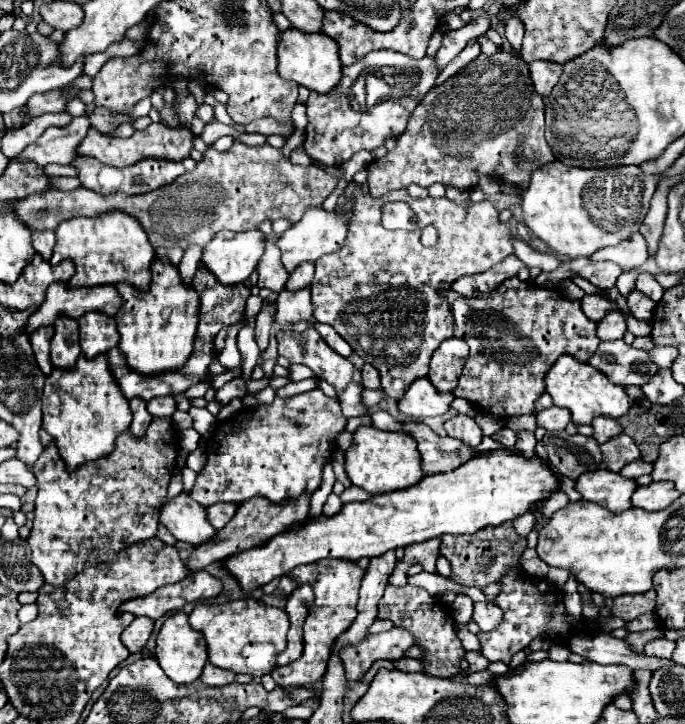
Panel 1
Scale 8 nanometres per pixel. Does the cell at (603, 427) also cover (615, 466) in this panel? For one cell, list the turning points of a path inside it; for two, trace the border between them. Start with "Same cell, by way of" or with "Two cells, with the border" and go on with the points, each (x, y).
Two cells, with the border (600, 445), (605, 444), (608, 440), (614, 439), (616, 436), (619, 436), (623, 433)

